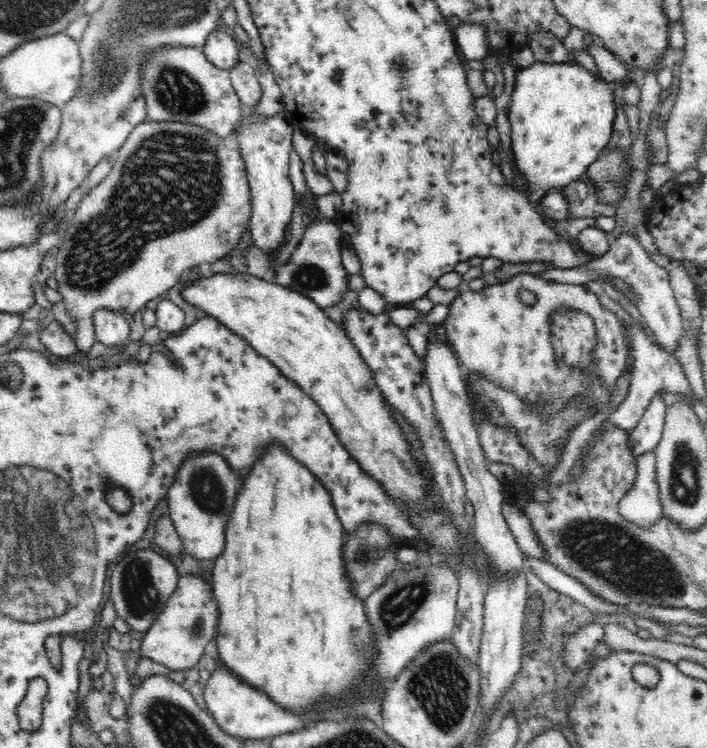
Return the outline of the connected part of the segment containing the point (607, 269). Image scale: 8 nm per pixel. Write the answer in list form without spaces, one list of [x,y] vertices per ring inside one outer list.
[[[624,234],[616,240],[611,240],[609,249],[597,258],[590,260],[578,267],[561,269],[553,268],[541,274],[542,278],[552,282],[563,282],[571,285],[584,285],[589,282],[600,281],[604,278],[620,279],[628,285],[628,291],[632,293],[632,299],[636,302],[640,314],[646,324],[654,332],[658,345],[665,352],[672,353],[676,340],[682,336],[682,316],[670,287],[670,274],[668,270],[658,266],[656,262],[648,257],[648,253],[635,236]]]

